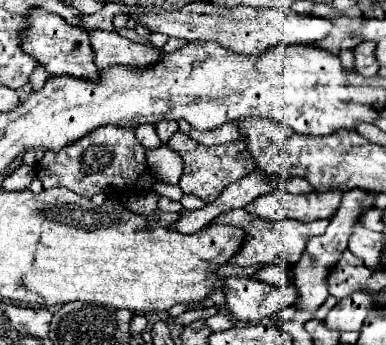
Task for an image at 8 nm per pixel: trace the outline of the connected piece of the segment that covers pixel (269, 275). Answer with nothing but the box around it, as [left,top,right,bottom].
[252,264,292,286]

